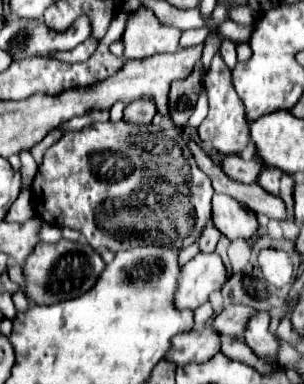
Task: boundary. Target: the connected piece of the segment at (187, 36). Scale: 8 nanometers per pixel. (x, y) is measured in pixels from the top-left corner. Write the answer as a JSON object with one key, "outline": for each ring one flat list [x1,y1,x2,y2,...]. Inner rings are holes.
{"outline":[[192,28,192,30,184,30,182,32,182,38,180,38,180,46,194,46,194,44,200,44,208,38,210,34,210,28]]}

